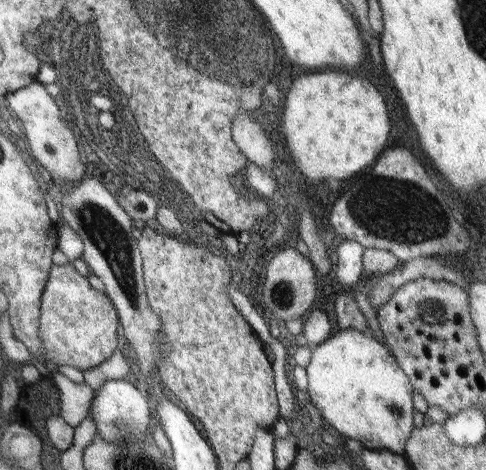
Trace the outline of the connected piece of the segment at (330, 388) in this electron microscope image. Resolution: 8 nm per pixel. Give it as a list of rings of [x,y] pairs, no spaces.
[[[341,330],[334,337],[313,347],[313,354],[306,370],[309,378],[306,396],[341,436],[357,439],[369,450],[387,449],[397,454],[405,453],[405,442],[414,430],[414,387],[385,345],[368,337],[367,332]]]

